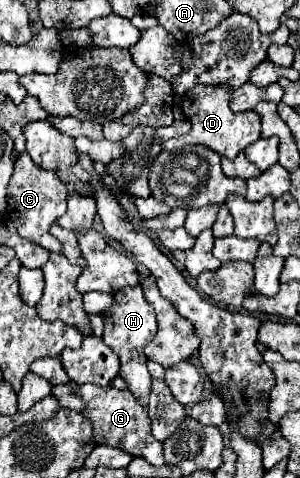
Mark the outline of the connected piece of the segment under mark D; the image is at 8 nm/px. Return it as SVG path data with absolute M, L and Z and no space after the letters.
M196 85L184 97L180 99L180 107L184 117L192 123L190 133L170 139L162 145L164 151L180 149L184 145L204 145L218 155L224 155L228 159L234 159L240 151L244 151L248 145L252 145L256 139L260 139L260 117L256 111L244 111L244 113L232 113L230 111L230 93L222 87L212 85Z

